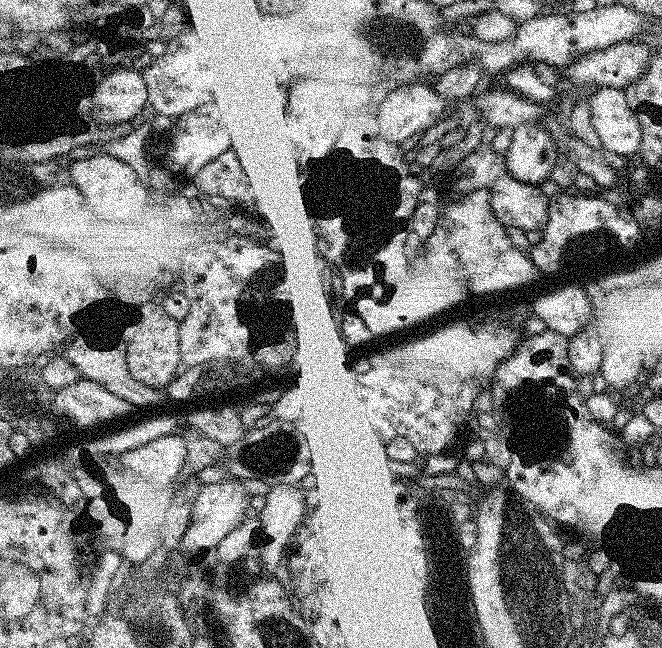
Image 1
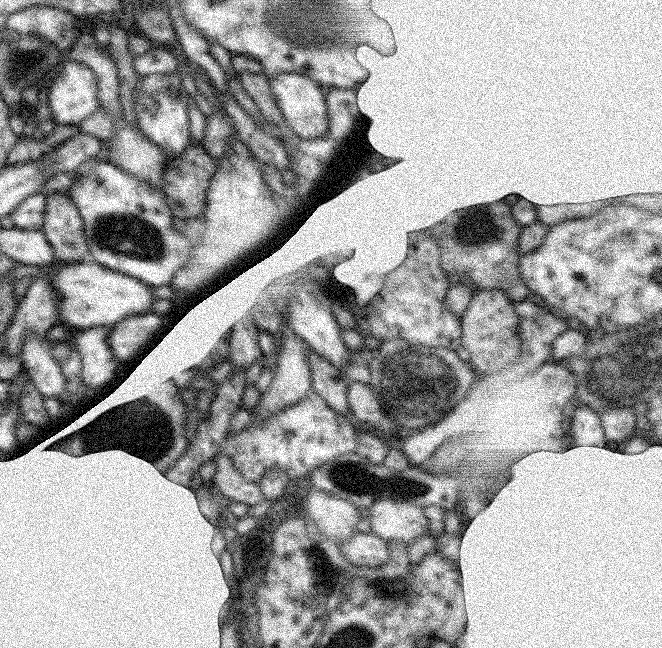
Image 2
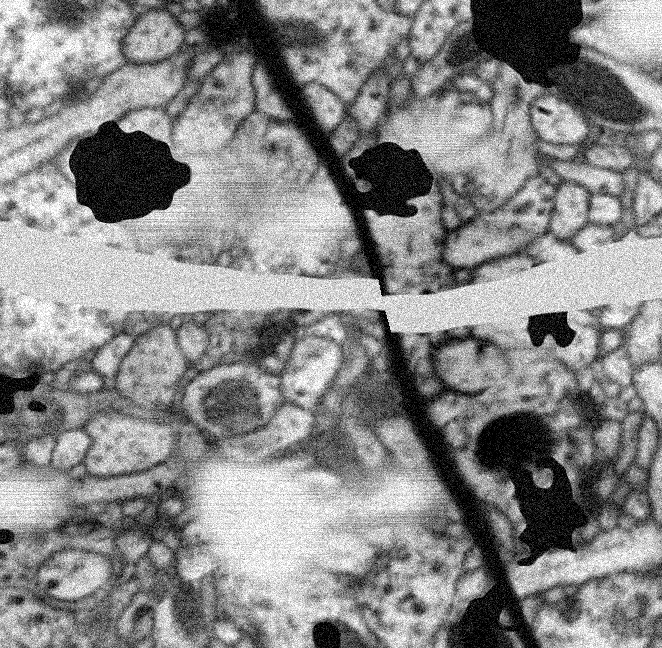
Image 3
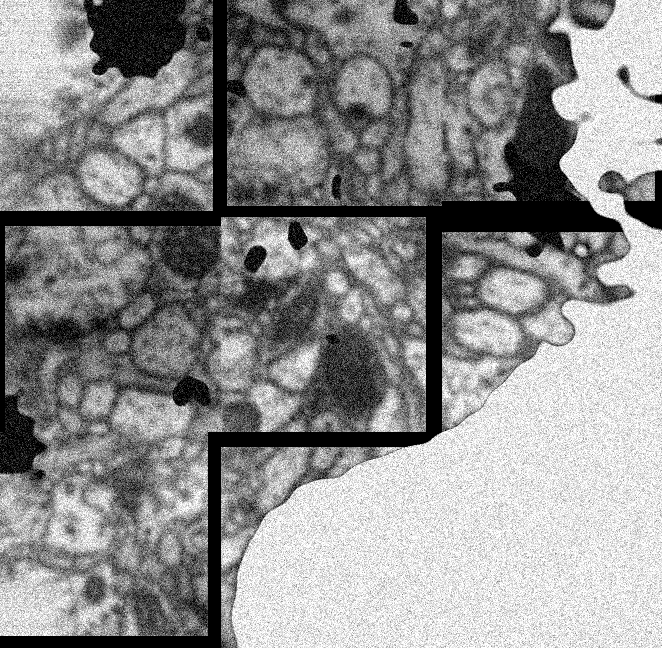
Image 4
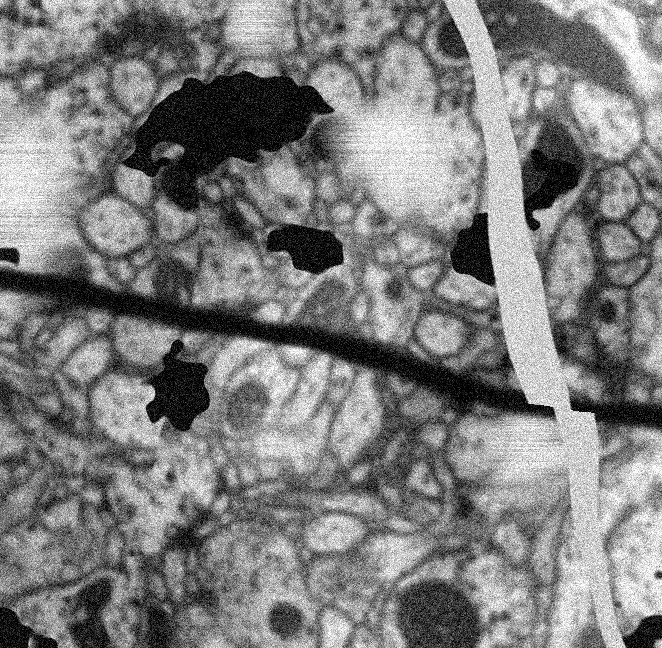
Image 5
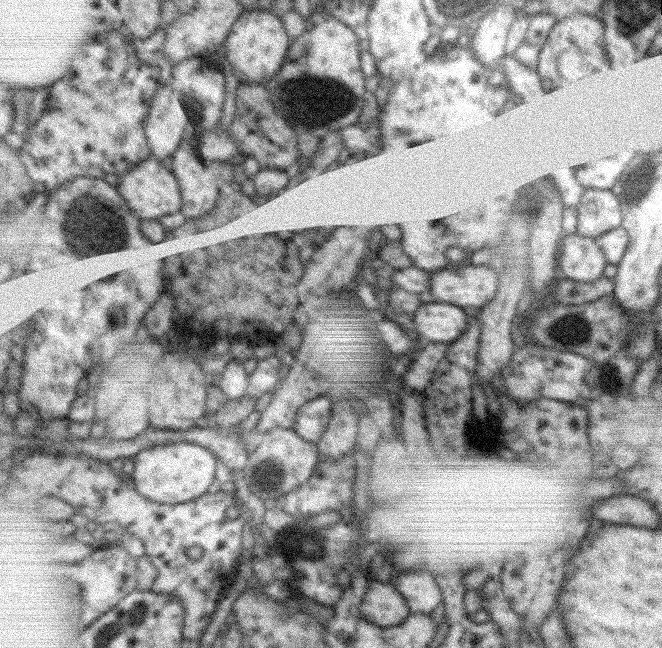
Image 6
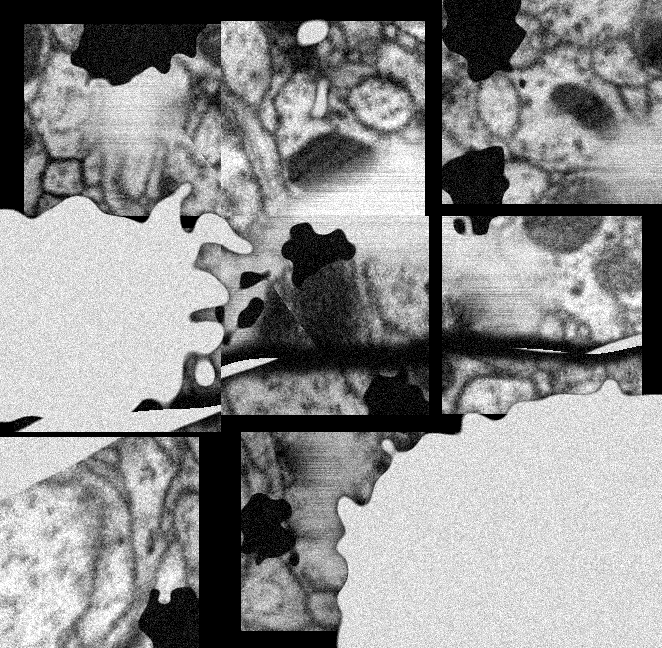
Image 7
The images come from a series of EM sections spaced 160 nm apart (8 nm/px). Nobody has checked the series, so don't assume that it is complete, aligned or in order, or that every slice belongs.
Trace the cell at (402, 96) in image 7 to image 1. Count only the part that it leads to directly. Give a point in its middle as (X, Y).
(314, 123)

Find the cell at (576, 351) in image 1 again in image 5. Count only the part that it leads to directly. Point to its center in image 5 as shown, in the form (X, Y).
(572, 264)

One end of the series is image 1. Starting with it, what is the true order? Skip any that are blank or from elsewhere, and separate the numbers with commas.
1, 2, 3, 4, 5, 6, 7

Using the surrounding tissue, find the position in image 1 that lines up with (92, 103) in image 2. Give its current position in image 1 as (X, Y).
(606, 139)

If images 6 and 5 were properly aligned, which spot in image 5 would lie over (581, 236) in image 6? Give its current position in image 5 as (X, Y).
(604, 214)

